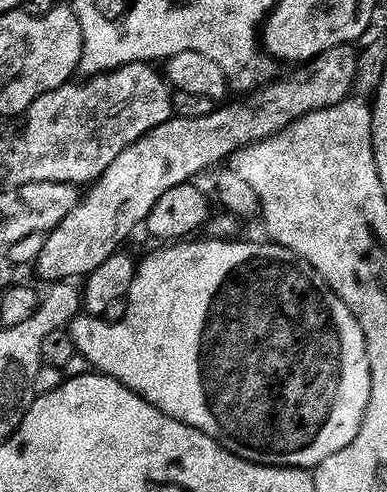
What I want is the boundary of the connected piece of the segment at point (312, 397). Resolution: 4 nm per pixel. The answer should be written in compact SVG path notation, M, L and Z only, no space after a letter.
M199 238L190 239L188 242L173 242L168 246L161 246L158 252L153 252L144 261L138 263L137 276L133 279L133 284L129 288L127 297L127 305L129 309L125 312L125 317L118 324L111 324L102 320L99 324L92 324L89 331L92 333L91 339L87 342L87 351L93 355L93 360L97 363L93 366L98 373L110 376L112 380L117 380L123 386L127 386L136 396L142 396L148 404L154 404L163 414L167 414L173 420L183 422L187 426L199 429L203 434L207 434L211 439L218 440L219 443L225 445L231 452L236 452L238 456L243 456L247 460L254 462L268 462L270 465L292 466L295 468L306 468L309 470L316 469L327 458L331 458L331 454L339 454L339 450L347 450L347 446L351 446L351 442L355 442L355 438L359 434L359 430L363 426L363 418L365 411L369 405L368 395L361 396L337 396L341 392L341 387L345 384L345 375L349 372L349 363L362 363L366 359L366 346L364 332L359 322L353 316L351 310L341 303L336 293L330 291L328 285L321 279L321 275L313 268L309 267L304 260L300 260L293 253L288 252L285 248L280 248L278 244L265 242L261 244L240 244L237 238L208 238L209 240L197 240Z

